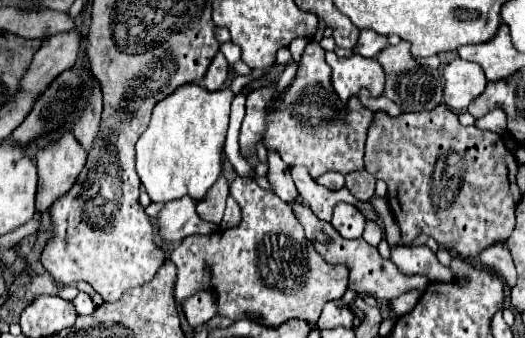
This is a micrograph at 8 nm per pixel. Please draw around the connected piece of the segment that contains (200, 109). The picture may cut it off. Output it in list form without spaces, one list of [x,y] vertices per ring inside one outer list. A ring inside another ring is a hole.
[[[275,63],[267,69],[251,71],[251,76],[239,75],[232,81],[229,89],[215,91],[215,93],[207,93],[201,85],[183,85],[183,89],[177,89],[175,93],[171,93],[171,97],[165,97],[163,101],[159,101],[159,105],[155,105],[151,123],[137,141],[137,175],[141,183],[145,185],[151,201],[167,203],[167,201],[181,199],[185,195],[189,195],[195,201],[205,199],[207,191],[221,175],[221,155],[223,155],[223,145],[225,145],[225,135],[227,135],[227,125],[229,125],[229,105],[233,97],[243,87],[250,85],[252,80],[255,81],[267,75],[273,67]]]

